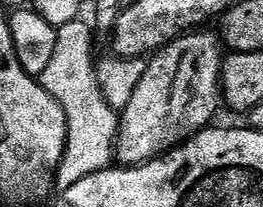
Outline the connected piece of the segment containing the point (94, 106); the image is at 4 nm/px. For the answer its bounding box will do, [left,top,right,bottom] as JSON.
[39,20,119,191]

